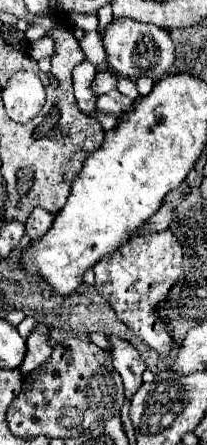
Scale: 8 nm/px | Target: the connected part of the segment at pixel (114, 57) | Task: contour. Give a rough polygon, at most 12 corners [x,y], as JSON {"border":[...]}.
{"border":[[115,18],[103,34],[119,76],[153,80],[175,64],[169,32]]}

